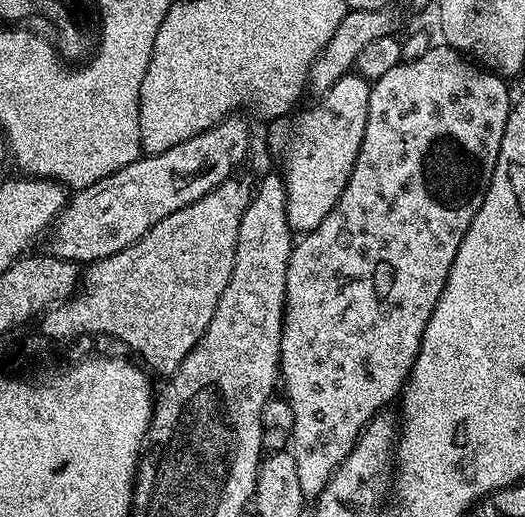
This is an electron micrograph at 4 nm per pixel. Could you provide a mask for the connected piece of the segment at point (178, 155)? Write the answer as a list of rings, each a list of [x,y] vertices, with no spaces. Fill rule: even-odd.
[[[231,114],[216,126],[196,134],[196,138],[188,138],[188,142],[180,142],[180,146],[172,146],[172,150],[164,150],[155,156],[144,154],[136,162],[116,170],[111,176],[100,178],[100,182],[77,189],[53,222],[49,233],[49,251],[62,260],[72,260],[79,265],[89,266],[95,260],[103,260],[132,246],[149,228],[156,226],[156,222],[204,198],[204,194],[231,179],[233,172],[230,171],[233,170],[234,163],[244,159],[250,148],[250,128],[240,117],[241,115]]]

